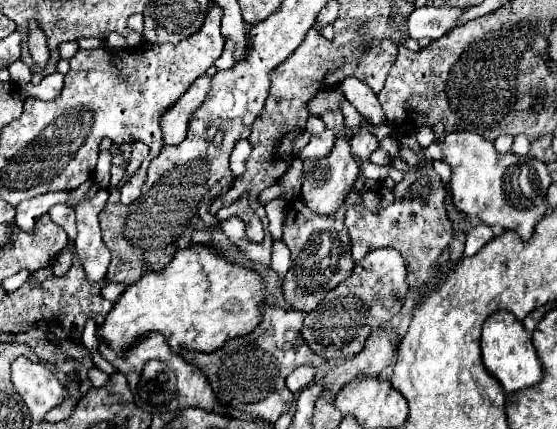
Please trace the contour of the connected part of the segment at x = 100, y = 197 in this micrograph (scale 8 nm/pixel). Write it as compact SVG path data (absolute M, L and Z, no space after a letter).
M98 191L92 199L86 197L76 205L76 251L90 281L102 281L110 265L110 251L100 237L98 213L104 209L108 191Z

